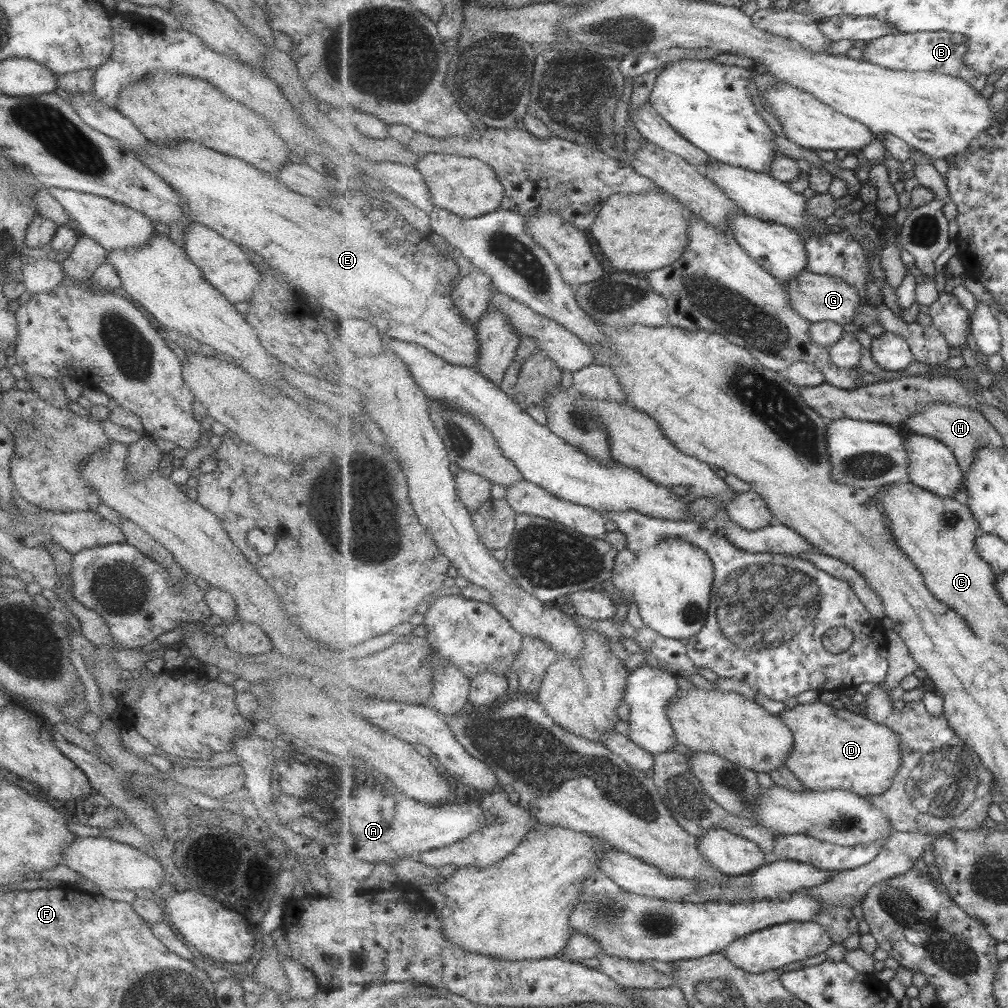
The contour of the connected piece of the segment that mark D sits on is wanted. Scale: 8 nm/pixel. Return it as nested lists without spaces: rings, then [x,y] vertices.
[[[827,703],[798,704],[780,713],[792,729],[794,747],[784,762],[807,790],[828,791],[843,789],[859,796],[874,797],[887,792],[900,772],[902,756],[900,736],[888,725],[877,724],[865,714],[832,708]]]

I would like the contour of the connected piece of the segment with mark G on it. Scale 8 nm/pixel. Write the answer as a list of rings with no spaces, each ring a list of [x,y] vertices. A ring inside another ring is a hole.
[[[808,268],[801,271],[785,283],[788,291],[788,299],[792,302],[792,307],[813,323],[821,321],[833,321],[837,324],[849,324],[854,322],[856,314],[863,305],[859,288],[853,288],[848,281],[838,276],[820,275],[811,272]]]

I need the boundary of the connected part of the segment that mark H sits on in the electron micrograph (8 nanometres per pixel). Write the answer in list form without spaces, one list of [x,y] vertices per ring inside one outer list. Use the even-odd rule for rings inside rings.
[[[933,401],[929,406],[925,406],[923,412],[917,412],[911,418],[905,419],[902,427],[907,432],[929,436],[947,445],[960,462],[964,478],[967,478],[973,462],[977,460],[976,452],[981,446],[983,448],[985,446],[995,446],[999,450],[1007,450],[1004,438],[989,423],[988,418],[978,410],[965,408],[965,406],[957,406],[957,404],[941,404],[939,401]]]

